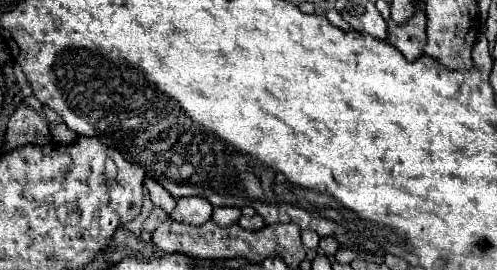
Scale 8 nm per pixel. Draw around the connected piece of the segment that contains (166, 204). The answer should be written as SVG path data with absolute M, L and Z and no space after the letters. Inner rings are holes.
M146 178L146 188L148 188L150 200L154 202L156 208L162 208L166 214L170 214L174 210L176 198L166 188L162 188L154 178Z

